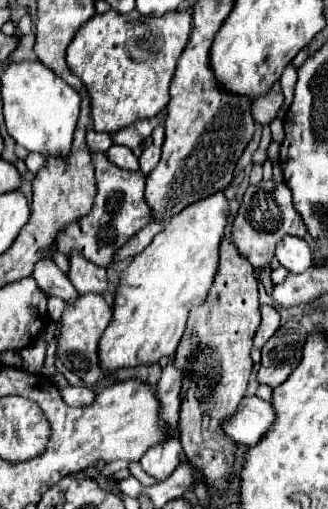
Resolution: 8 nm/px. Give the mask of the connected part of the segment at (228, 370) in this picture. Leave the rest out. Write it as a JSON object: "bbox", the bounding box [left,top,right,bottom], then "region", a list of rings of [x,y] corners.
{"bbox":[175,238,261,490],"region":[[[223,238],[219,268],[207,300],[189,312],[187,328],[175,350],[175,366],[183,374],[179,442],[187,460],[197,466],[217,490],[227,488],[229,468],[235,458],[235,444],[231,438],[225,438],[221,422],[237,410],[253,370],[249,352],[253,346],[253,334],[261,322],[257,288],[259,280],[255,268],[231,242],[227,242],[227,238]]]}

